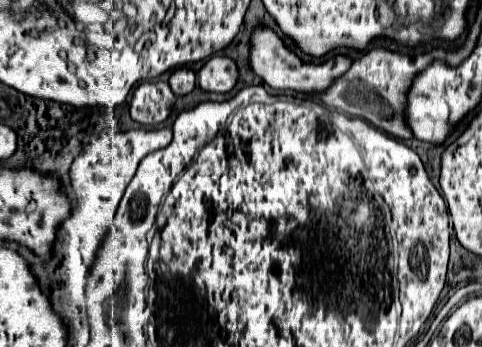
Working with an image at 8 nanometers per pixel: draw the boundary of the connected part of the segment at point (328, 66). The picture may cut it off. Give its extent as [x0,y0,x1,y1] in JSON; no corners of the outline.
[248,25,350,93]

